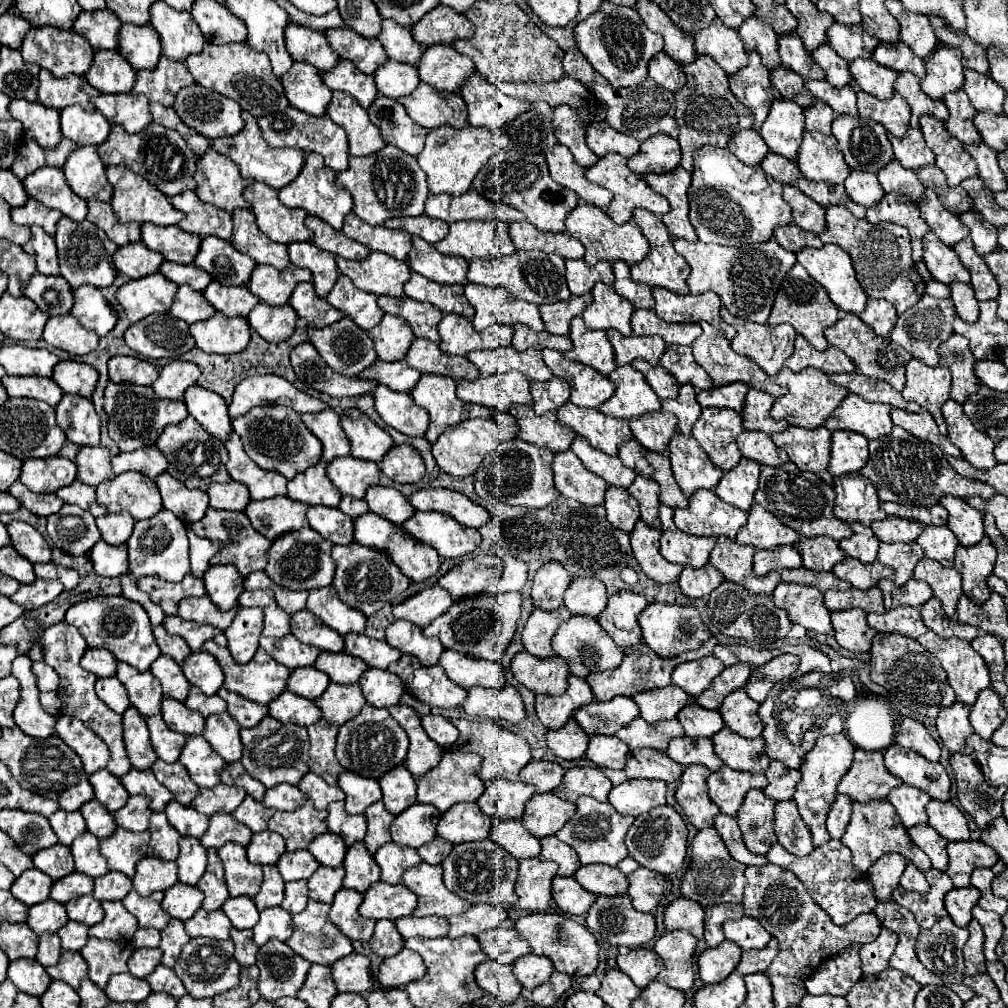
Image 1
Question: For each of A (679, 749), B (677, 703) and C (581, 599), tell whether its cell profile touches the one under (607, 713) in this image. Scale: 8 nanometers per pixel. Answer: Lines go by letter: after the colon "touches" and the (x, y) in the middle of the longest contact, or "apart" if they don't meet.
A: apart
B: touches (637, 705)
C: apart

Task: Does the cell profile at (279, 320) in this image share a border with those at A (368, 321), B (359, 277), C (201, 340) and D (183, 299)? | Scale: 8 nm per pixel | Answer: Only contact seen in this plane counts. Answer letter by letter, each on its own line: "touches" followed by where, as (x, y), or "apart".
A: apart
B: apart
C: touches (249, 324)
D: apart

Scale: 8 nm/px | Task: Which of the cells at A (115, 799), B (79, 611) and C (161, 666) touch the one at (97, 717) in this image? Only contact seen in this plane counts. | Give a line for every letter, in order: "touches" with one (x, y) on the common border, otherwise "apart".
A: touches (112, 773)
B: touches (78, 631)
C: apart

